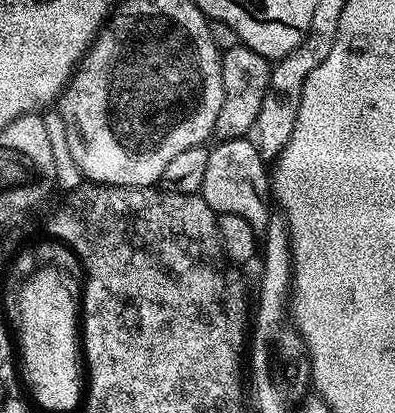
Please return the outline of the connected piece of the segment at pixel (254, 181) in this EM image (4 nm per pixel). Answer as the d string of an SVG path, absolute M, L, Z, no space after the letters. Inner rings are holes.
M239 137L233 141L222 141L213 144L208 149L206 159L206 176L202 179L202 187L199 196L204 198L204 202L215 211L217 215L229 213L230 215L242 215L246 223L257 235L263 235L268 226L268 221L274 216L273 210L268 210L270 206L270 169L260 157L260 153L252 145L251 140Z

